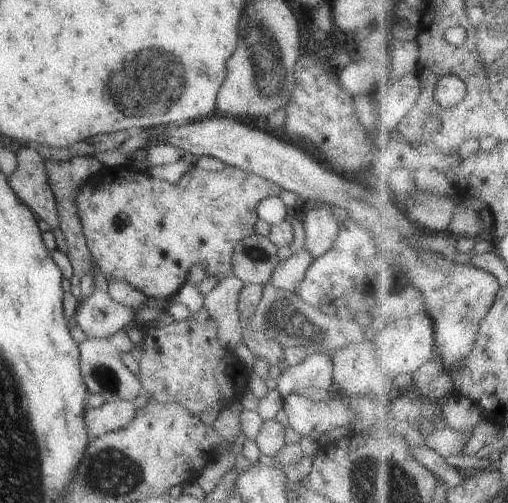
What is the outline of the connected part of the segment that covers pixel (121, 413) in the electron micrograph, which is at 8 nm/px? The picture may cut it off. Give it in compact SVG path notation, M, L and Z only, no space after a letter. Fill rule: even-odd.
M116 400L102 402L93 408L85 409L83 413L86 423L86 433L90 439L102 435L104 432L115 430L129 422L135 410L129 401Z

